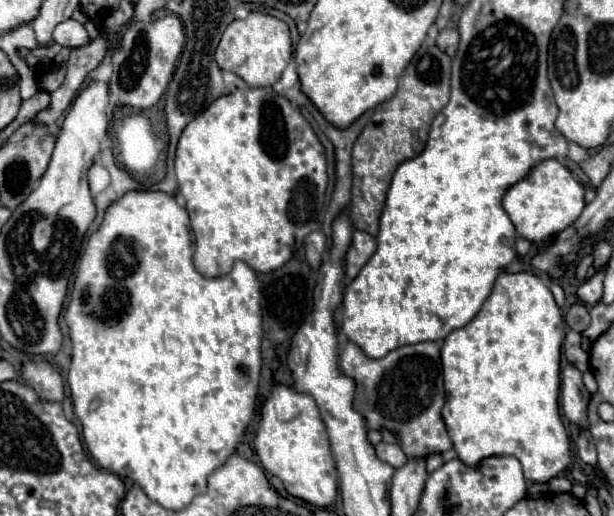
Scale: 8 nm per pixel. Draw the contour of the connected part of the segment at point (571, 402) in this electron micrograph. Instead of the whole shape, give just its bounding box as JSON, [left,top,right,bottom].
[561,366,589,428]

